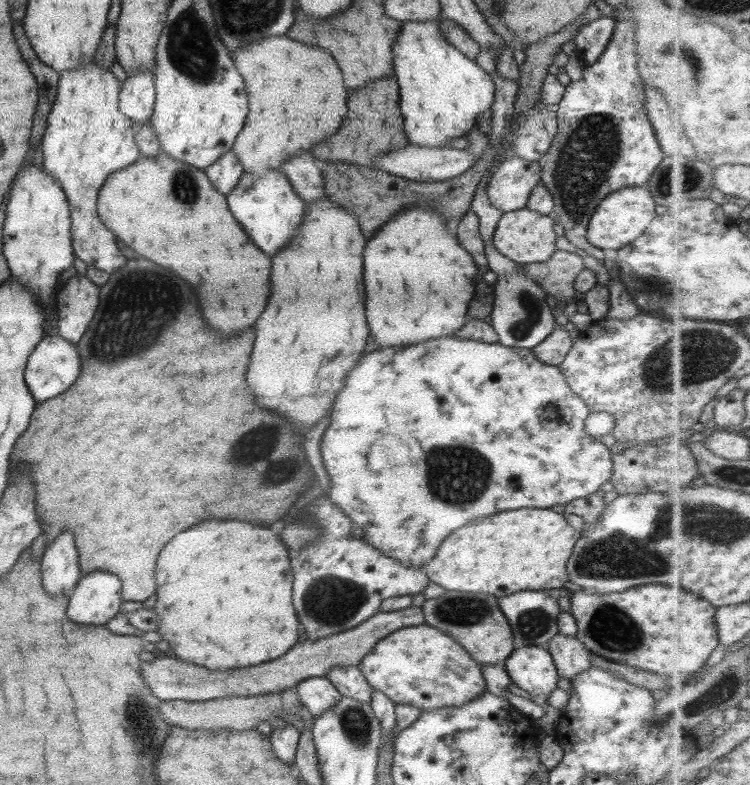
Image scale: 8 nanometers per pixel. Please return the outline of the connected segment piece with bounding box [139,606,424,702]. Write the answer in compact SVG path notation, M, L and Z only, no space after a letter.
M408 608L394 612L378 612L361 622L355 629L347 630L319 640L296 642L283 656L263 662L259 666L235 668L235 670L211 670L195 664L185 664L168 655L165 658L154 658L151 662L140 662L141 678L147 683L149 690L160 701L181 700L187 702L205 702L226 696L257 696L290 690L300 680L309 677L324 677L329 669L339 666L357 666L361 659L371 652L379 639L409 626L424 624L424 616L420 608Z

